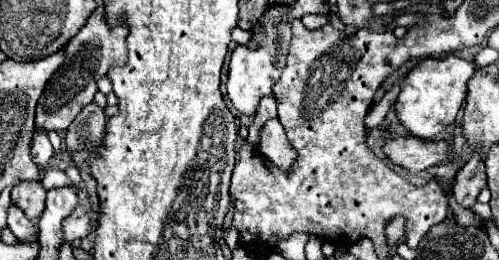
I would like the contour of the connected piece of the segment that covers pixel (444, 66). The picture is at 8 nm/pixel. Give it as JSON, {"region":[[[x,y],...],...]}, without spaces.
{"region":[[[453,54],[445,58],[421,60],[401,82],[401,92],[393,106],[405,130],[417,138],[433,140],[447,126],[455,124],[457,112],[461,110],[467,96],[467,82],[473,74],[475,74],[475,64]]]}

